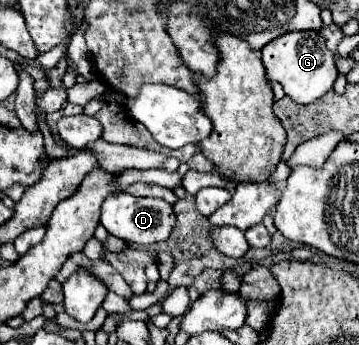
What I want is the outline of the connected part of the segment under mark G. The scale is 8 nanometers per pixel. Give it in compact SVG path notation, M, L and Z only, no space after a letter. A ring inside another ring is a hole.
M317 30L287 32L261 50L261 60L267 70L269 82L281 82L285 94L297 104L311 104L333 90L337 78L337 66L333 54L325 46L325 38Z

